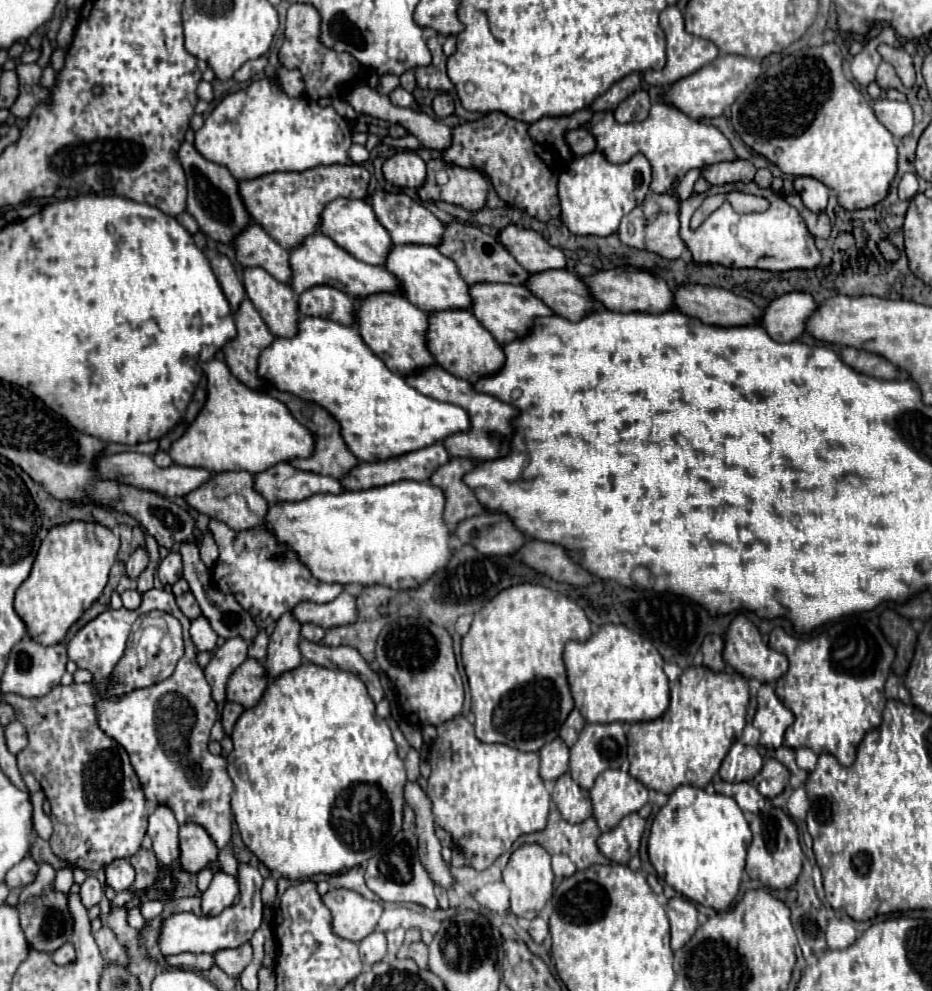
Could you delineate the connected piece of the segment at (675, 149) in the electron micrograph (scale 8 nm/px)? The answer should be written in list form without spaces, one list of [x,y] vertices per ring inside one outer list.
[[[656,103],[652,105],[652,113],[644,121],[618,123],[614,113],[594,113],[592,121],[586,125],[598,143],[598,149],[612,163],[626,163],[636,153],[642,153],[652,165],[652,191],[654,193],[670,193],[674,185],[690,171],[702,169],[720,161],[736,161],[738,155],[732,149],[730,141],[714,127],[700,121],[690,119],[682,111],[672,105]]]

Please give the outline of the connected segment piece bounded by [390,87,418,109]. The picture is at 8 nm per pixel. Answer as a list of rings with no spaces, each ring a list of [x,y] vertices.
[[[398,87],[396,91],[392,91],[390,99],[392,99],[392,103],[394,103],[394,105],[400,105],[400,107],[412,107],[412,109],[418,109],[418,105],[416,105],[414,97],[412,97],[412,95],[408,93],[408,91],[404,91],[402,87]]]

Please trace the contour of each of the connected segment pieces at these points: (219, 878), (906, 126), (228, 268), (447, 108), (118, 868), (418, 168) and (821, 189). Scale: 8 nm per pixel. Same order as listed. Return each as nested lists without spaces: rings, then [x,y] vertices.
[[[216,871],[210,887],[202,895],[202,913],[218,915],[230,907],[238,895],[238,879],[224,871]]]
[[[878,99],[874,101],[874,113],[878,121],[896,137],[902,139],[910,135],[914,119],[912,119],[912,107],[906,101],[890,101],[890,99]]]
[[[206,249],[206,255],[208,255],[210,263],[212,263],[212,269],[214,269],[220,285],[222,285],[222,291],[224,291],[226,299],[230,301],[232,309],[238,311],[240,303],[246,297],[246,291],[244,291],[244,285],[242,285],[238,273],[236,273],[232,261],[226,255],[220,255],[218,251],[212,251],[212,249]]]
[[[438,93],[438,95],[434,97],[434,101],[432,101],[432,109],[434,109],[434,113],[436,113],[438,119],[444,119],[444,117],[452,115],[452,113],[454,113],[452,97],[446,95],[446,93]]]
[[[118,859],[118,861],[112,861],[108,867],[106,867],[106,883],[110,887],[114,887],[114,891],[124,891],[124,889],[130,889],[132,883],[134,883],[134,869],[130,865],[128,859]]]
[[[400,151],[382,165],[382,173],[396,187],[418,189],[426,179],[426,163],[414,151]]]
[[[796,177],[794,191],[802,197],[806,209],[820,213],[826,209],[828,203],[828,187],[814,177]]]

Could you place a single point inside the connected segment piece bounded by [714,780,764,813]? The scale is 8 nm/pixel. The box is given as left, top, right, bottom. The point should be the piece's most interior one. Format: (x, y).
(746, 795)

